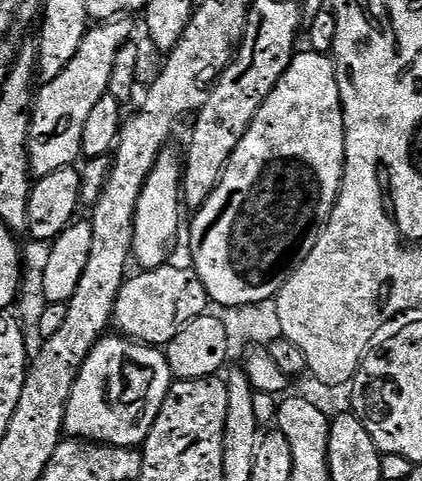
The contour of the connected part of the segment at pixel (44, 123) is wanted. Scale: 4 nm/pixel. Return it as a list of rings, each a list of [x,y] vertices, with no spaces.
[[[118,16],[94,25],[85,33],[83,44],[79,44],[75,60],[71,60],[71,64],[67,64],[55,80],[45,82],[42,90],[40,87],[36,91],[29,129],[29,168],[37,178],[59,172],[59,168],[74,165],[78,161],[76,158],[82,157],[83,128],[87,124],[87,115],[109,92],[115,56],[119,48],[130,41],[129,33],[133,26],[129,20],[128,17]]]

